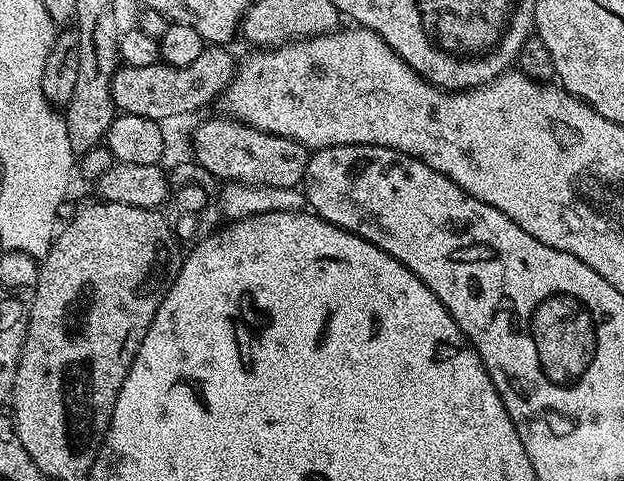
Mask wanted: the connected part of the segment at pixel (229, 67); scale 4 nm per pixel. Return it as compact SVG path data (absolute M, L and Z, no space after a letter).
M207 45L196 56L196 60L187 66L168 66L159 64L148 68L136 68L125 64L119 65L111 82L111 94L115 107L121 113L148 116L159 122L162 117L194 114L201 106L210 101L221 99L222 93L234 78L236 58L229 54L226 46Z

